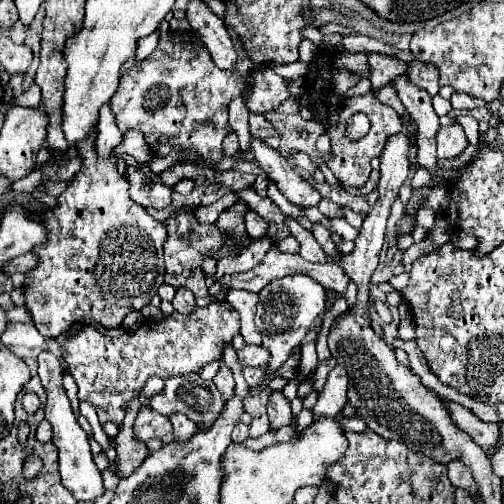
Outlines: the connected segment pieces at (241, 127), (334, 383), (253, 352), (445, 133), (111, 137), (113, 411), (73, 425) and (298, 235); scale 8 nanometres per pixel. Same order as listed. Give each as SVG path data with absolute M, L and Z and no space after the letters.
M241 95L229 103L229 125L239 137L239 147L249 151L249 111Z
M337 365L327 375L327 383L319 393L317 405L313 407L317 415L339 415L343 405L347 403L347 373Z
M245 345L237 351L237 359L243 367L265 367L267 349L263 349L263 345Z
M453 123L449 127L441 127L437 131L437 157L449 159L459 155L467 147L467 137L463 133L463 127L459 123Z
M109 105L101 107L101 117L99 117L99 125L97 125L97 143L95 143L95 153L103 159L109 157L109 153L113 151L113 147L117 147L121 143L121 133L115 125L115 119L111 119L111 111Z
M211 303L207 307L197 307L195 313L189 315L173 311L163 321L143 321L135 333L123 333L113 339L93 325L85 325L79 335L67 339L63 359L79 387L77 397L95 407L101 423L111 421L121 425L131 399L139 395L149 377L157 375L169 379L197 373L213 359L219 359L221 349L231 343L237 333L239 313Z
M42 351L38 357L37 374L41 377L41 381L45 383L47 389L47 405L45 405L45 419L51 423L53 427L53 443L59 449L59 473L61 473L61 481L63 485L73 493L73 497L77 501L93 501L97 495L103 493L103 481L101 481L101 473L95 467L91 449L89 449L89 439L87 433L81 429L81 425L75 419L75 413L71 409L69 397L61 387L61 363L49 351Z
M287 219L285 223L287 223L291 235L301 243L301 251L299 251L299 255L301 255L303 259L307 259L307 261L311 261L311 263L327 263L327 261L329 261L329 259L325 257L325 253L321 251L319 243L315 241L315 237L313 237L309 231L305 231L303 225L301 225L299 221L295 221L295 219Z

